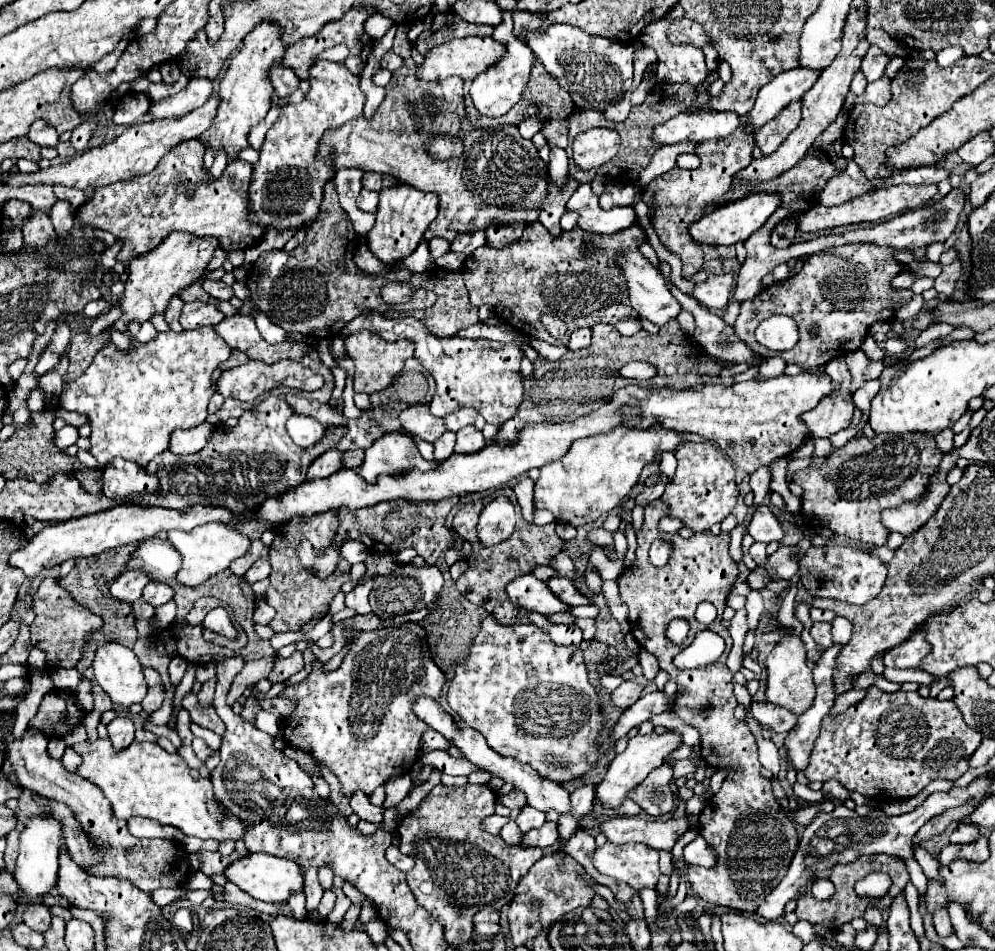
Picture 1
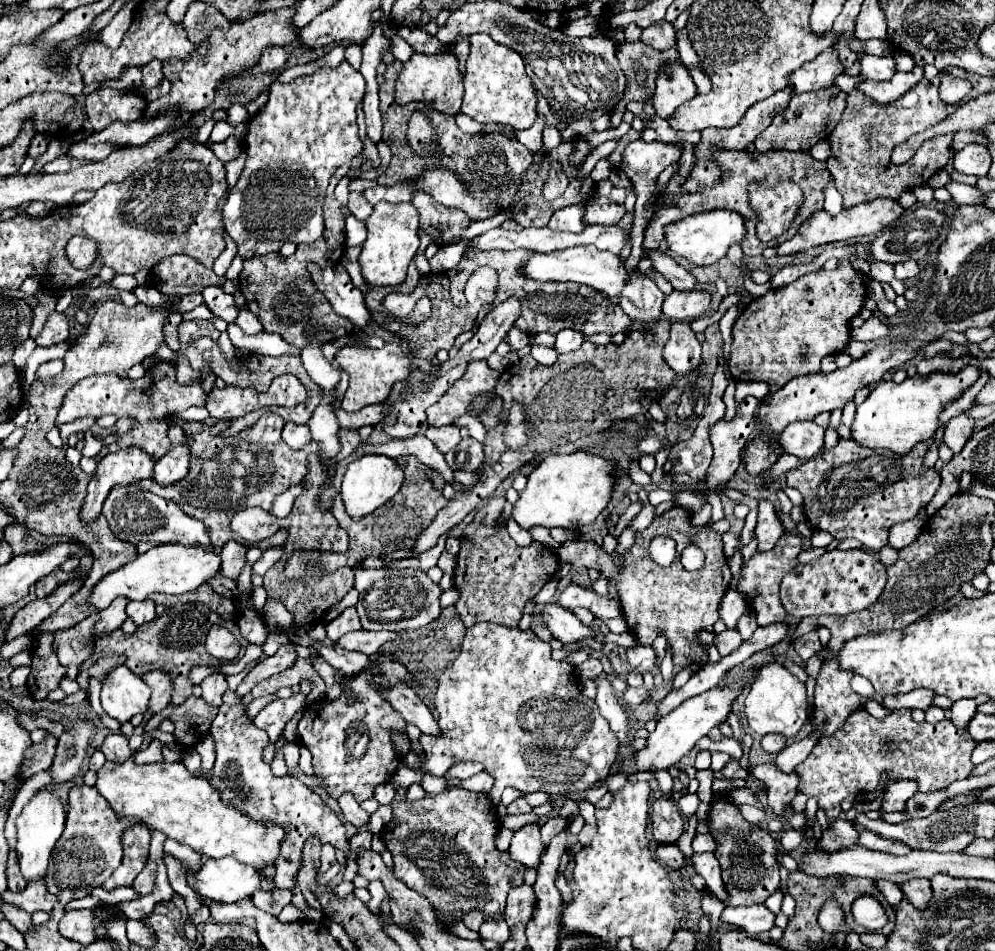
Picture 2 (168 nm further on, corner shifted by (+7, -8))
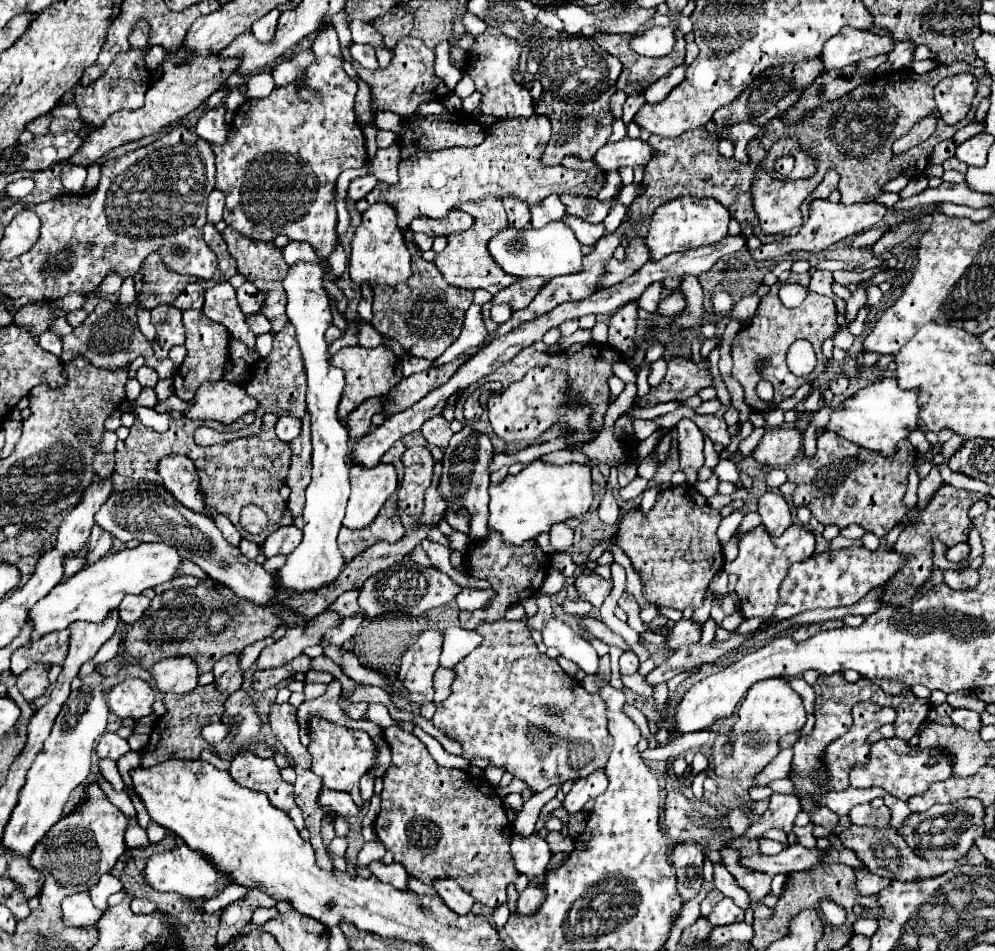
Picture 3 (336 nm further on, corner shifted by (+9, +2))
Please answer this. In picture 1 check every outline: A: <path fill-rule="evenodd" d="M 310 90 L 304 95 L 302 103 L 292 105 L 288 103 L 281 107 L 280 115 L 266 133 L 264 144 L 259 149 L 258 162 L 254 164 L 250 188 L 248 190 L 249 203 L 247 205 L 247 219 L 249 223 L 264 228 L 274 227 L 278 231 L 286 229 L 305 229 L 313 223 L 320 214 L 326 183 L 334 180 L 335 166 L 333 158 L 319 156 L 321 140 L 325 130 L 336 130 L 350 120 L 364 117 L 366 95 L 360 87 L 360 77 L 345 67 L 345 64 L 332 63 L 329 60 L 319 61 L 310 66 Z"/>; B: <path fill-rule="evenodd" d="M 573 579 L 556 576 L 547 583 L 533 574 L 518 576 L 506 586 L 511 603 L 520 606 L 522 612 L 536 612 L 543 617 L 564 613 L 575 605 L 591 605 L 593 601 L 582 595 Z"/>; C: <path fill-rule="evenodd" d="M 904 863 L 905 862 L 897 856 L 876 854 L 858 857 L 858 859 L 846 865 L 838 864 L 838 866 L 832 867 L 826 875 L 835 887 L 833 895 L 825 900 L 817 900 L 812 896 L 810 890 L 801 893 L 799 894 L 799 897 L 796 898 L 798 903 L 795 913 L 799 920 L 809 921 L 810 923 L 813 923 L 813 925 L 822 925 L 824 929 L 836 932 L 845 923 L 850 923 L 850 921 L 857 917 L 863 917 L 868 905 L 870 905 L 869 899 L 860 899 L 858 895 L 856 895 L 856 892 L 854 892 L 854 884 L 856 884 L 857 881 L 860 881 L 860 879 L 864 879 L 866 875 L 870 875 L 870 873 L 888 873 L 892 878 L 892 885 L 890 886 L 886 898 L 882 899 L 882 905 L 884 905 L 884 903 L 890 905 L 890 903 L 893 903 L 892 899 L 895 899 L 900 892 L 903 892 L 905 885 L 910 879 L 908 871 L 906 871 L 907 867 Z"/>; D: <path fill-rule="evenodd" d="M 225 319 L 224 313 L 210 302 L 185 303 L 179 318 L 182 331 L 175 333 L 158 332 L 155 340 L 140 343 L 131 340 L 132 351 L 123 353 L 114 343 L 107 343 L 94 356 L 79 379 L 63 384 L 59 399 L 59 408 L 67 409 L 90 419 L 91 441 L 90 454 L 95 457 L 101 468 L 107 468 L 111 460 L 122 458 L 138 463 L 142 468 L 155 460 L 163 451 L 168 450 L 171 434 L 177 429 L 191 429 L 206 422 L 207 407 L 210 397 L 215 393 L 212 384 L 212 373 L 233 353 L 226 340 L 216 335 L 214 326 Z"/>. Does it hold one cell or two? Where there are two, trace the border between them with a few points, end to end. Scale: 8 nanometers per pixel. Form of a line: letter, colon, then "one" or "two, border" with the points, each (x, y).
A: one
B: two, border (547, 583), (547, 586), (554, 594), (571, 605)
C: one
D: two, border (213, 326), (208, 324), (182, 330)

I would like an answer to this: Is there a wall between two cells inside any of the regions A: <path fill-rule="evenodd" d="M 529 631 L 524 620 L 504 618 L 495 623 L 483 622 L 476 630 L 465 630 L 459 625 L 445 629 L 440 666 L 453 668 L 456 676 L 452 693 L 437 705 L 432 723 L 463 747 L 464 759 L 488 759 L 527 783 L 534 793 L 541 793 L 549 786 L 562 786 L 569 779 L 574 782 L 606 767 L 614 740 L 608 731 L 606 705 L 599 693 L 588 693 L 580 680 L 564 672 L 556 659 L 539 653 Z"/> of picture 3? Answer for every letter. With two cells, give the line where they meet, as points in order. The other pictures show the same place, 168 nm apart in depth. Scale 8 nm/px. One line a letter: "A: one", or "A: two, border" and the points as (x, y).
A: two, border (476, 629), (481, 636), (481, 642), (453, 668)

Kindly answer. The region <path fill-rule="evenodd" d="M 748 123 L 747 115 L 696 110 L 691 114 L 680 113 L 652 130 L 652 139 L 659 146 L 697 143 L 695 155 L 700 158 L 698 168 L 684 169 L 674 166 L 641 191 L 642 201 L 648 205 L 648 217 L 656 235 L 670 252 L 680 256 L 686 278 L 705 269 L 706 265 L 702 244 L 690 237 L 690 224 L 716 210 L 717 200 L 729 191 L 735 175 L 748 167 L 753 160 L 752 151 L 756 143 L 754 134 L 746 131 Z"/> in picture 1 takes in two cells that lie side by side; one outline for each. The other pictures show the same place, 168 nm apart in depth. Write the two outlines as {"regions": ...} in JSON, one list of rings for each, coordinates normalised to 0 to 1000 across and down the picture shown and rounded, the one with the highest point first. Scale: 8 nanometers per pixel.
{"regions":[[[[718,117],[681,120],[655,137],[655,146],[662,154],[686,151],[686,149],[707,150],[726,146],[737,141],[744,132],[745,122],[735,118]]],[[[751,121],[745,122],[744,132],[737,141],[730,145],[702,150],[698,156],[698,163],[704,166],[702,177],[687,178],[677,175],[644,201],[645,211],[651,216],[651,228],[659,247],[673,265],[683,269],[689,292],[709,283],[710,279],[706,257],[693,249],[693,236],[720,221],[721,210],[733,201],[739,184],[752,176],[757,168],[756,159],[760,150],[758,141],[750,138],[752,129]]]]}

